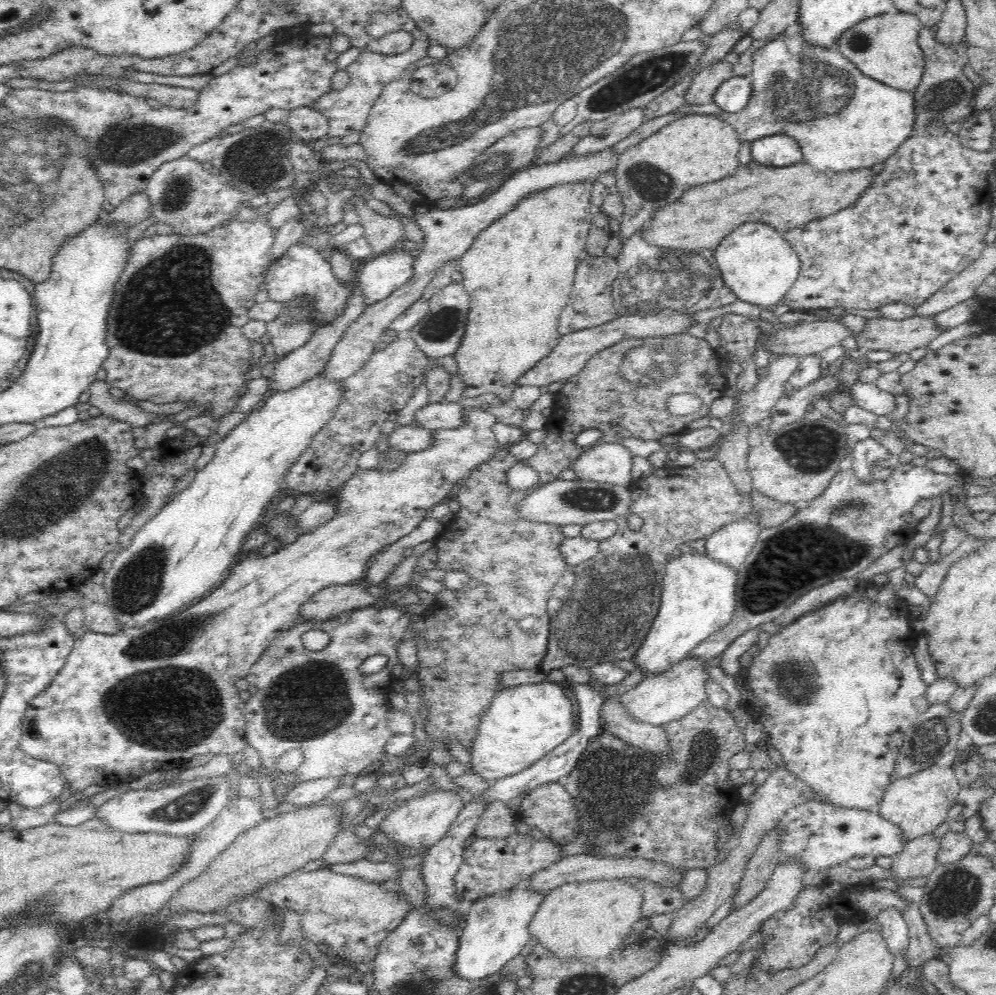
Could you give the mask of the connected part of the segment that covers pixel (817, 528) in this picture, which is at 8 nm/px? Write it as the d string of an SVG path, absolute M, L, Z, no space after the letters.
M900 462L898 467L886 480L875 480L862 483L853 470L847 465L832 477L824 492L799 505L790 520L775 526L765 528L754 543L750 554L737 571L737 585L735 590L736 610L733 619L724 628L717 630L704 642L698 644L690 657L698 657L704 662L717 660L726 648L730 646L751 628L772 622L782 616L800 596L808 594L813 588L828 584L839 578L856 577L862 570L866 570L877 558L890 552L896 544L904 542L906 538L915 534L918 521L913 517L913 508L920 499L932 499L947 493L952 486L962 486L962 474L937 474L926 466L913 466L911 463Z

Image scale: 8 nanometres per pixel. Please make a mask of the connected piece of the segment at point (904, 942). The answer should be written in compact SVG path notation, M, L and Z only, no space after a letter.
M886 908L880 914L876 914L882 927L882 937L886 940L886 947L893 956L900 956L907 953L909 946L908 925L902 917L902 911L894 908Z

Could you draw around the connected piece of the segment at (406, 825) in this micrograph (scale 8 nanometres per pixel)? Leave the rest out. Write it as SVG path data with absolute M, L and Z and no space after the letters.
M442 788L427 793L426 796L416 795L404 804L388 813L378 825L380 827L378 832L382 832L387 838L401 846L418 850L430 848L442 841L465 806L456 790L443 790Z

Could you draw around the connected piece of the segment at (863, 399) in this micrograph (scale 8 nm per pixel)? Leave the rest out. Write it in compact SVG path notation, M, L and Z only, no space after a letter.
M852 378L845 384L843 390L850 390L852 399L854 399L858 407L862 407L864 410L878 416L890 416L896 408L895 396L880 391L875 382L864 384L864 382L857 382Z

